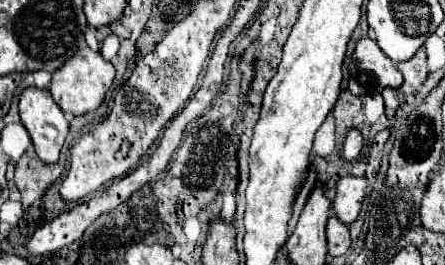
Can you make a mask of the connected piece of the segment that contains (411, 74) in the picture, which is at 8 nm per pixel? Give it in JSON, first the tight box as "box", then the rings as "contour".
{"box":[399,47,427,95],"contour":[[[421,47],[417,51],[417,55],[405,63],[399,65],[401,75],[405,77],[403,87],[399,89],[403,95],[407,95],[411,91],[411,85],[423,85],[423,81],[427,79],[427,63],[425,63],[425,47]]]}

